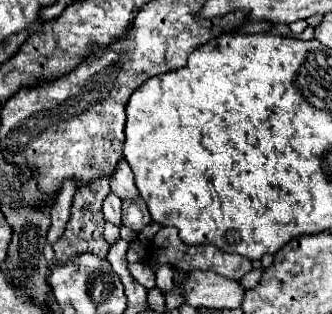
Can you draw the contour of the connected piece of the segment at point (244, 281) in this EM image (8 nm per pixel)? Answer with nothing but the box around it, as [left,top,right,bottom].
[239,268,262,290]

